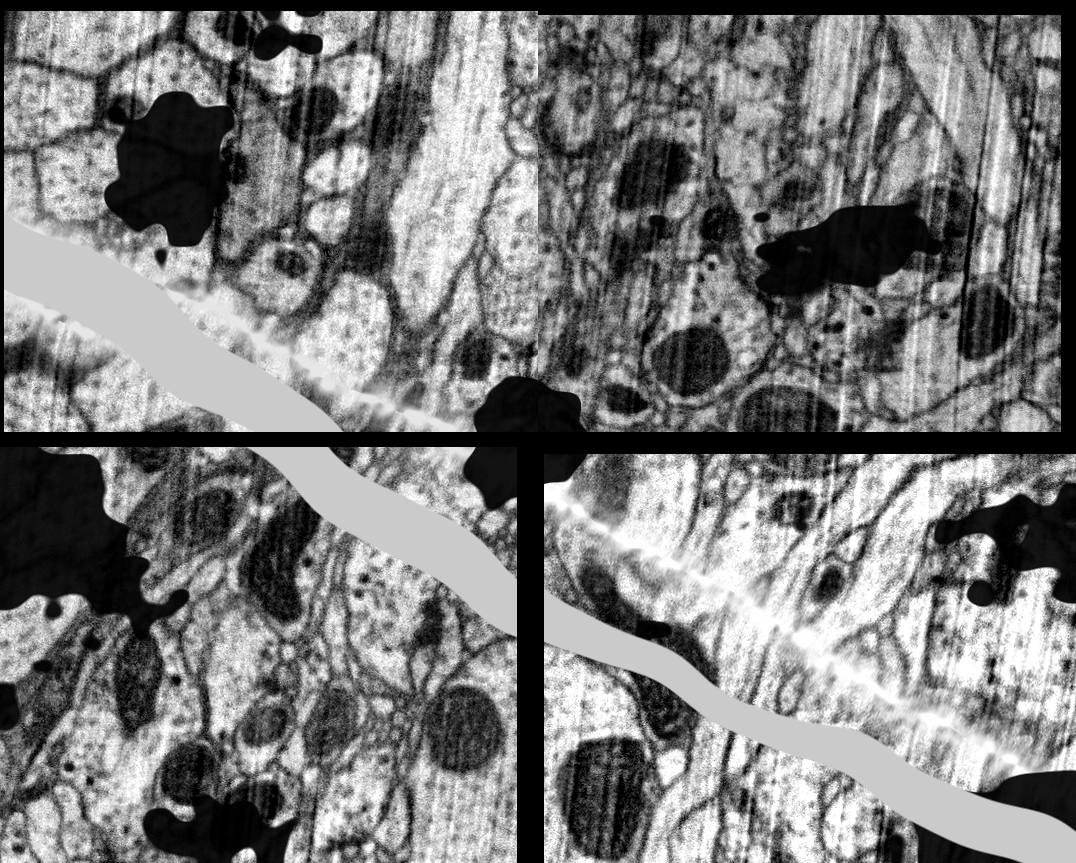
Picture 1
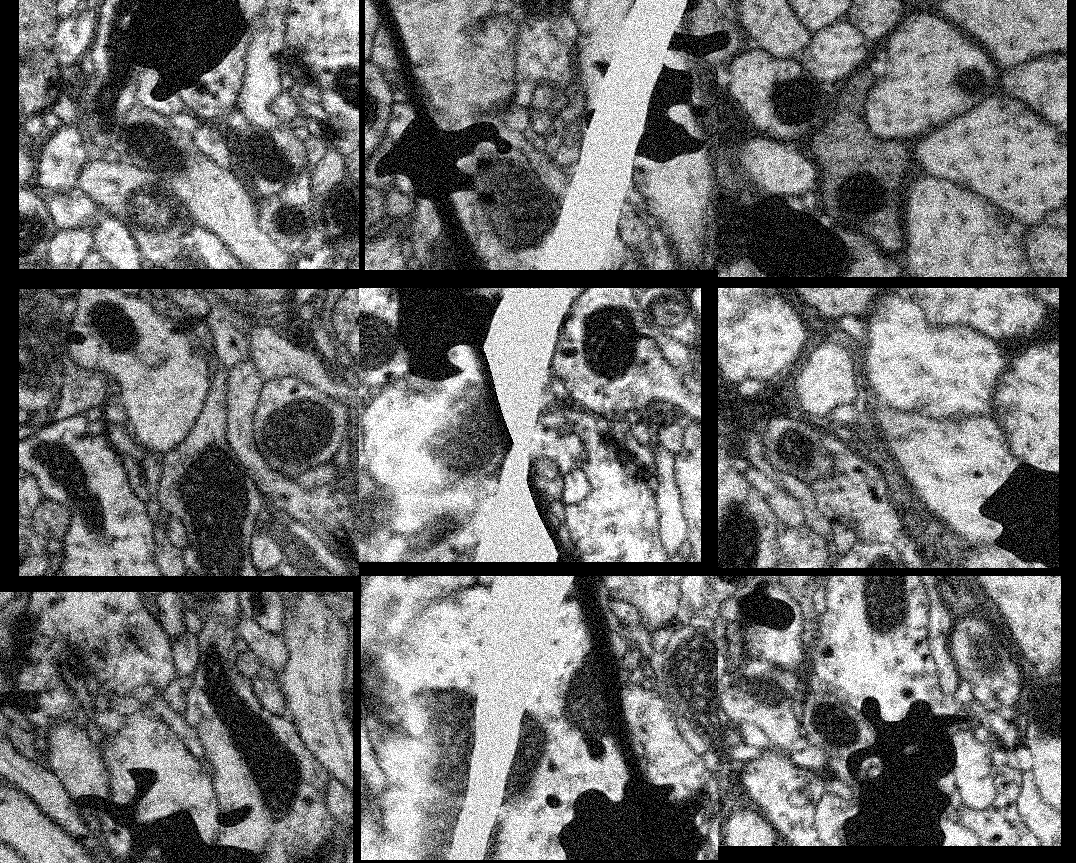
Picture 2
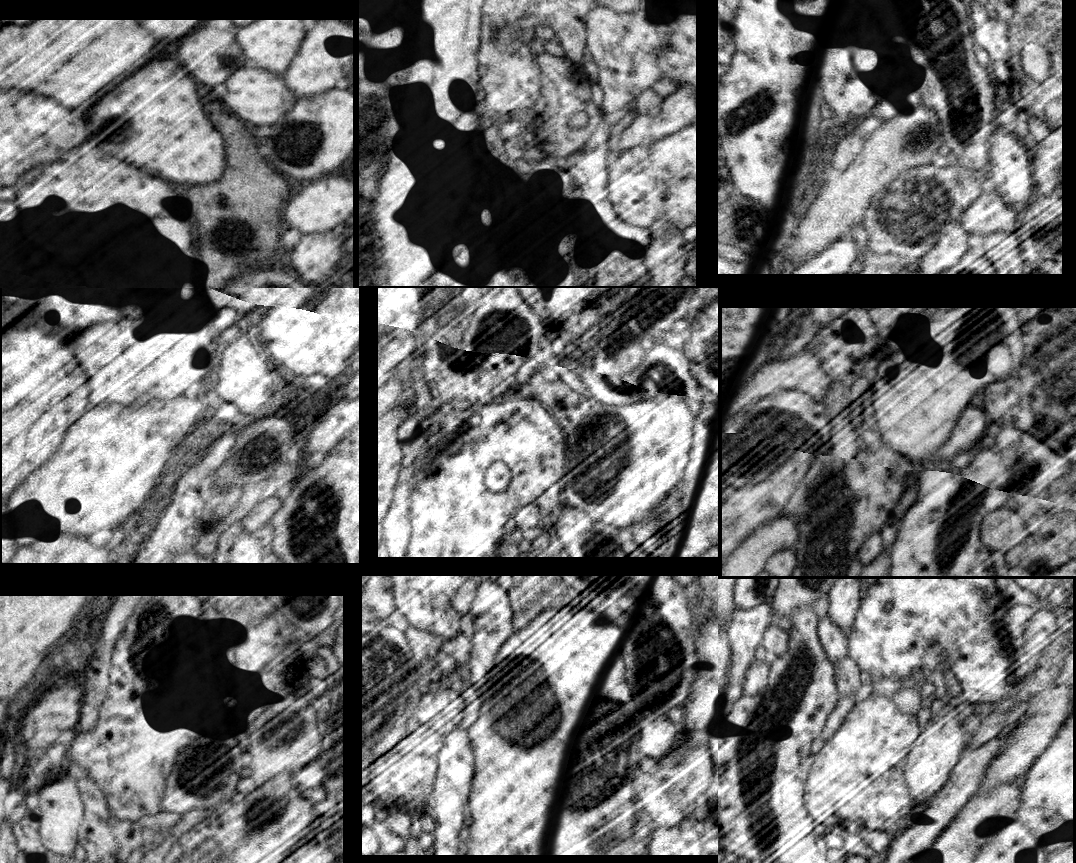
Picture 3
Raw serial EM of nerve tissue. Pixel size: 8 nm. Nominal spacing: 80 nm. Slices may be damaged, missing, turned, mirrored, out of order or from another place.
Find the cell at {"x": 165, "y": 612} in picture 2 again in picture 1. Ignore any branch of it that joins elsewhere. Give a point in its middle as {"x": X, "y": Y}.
{"x": 912, "y": 612}

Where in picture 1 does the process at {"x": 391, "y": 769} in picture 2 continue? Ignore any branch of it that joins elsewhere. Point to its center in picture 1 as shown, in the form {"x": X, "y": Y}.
{"x": 669, "y": 764}

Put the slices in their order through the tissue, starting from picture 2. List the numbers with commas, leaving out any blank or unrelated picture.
2, 3, 1

